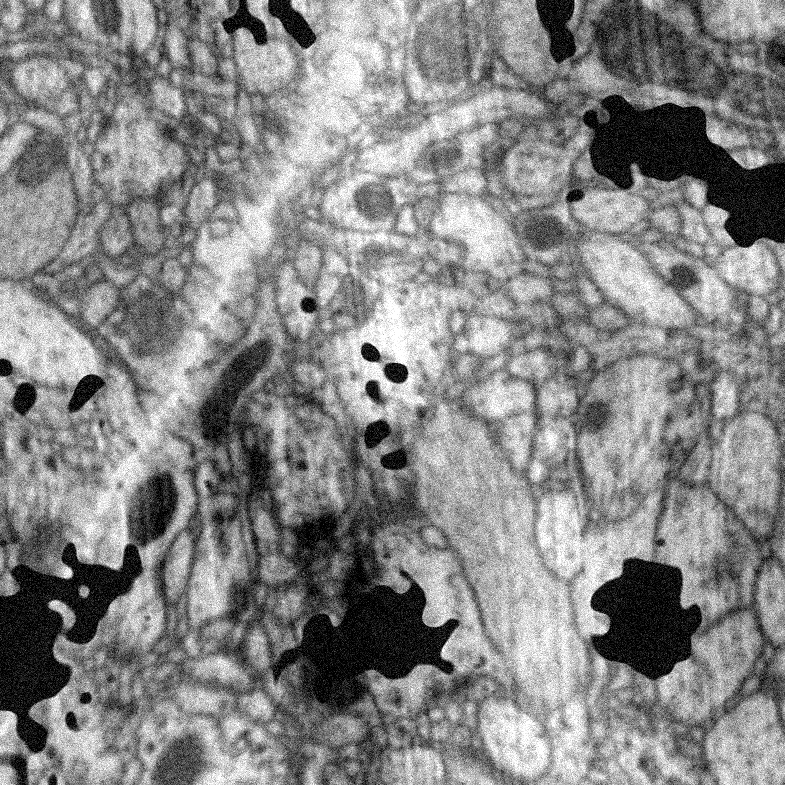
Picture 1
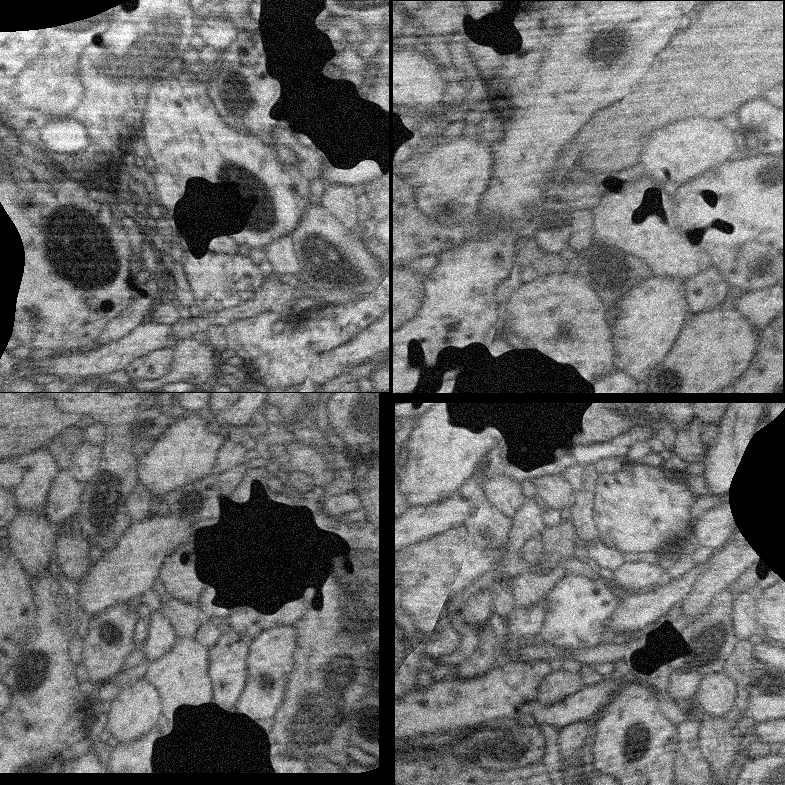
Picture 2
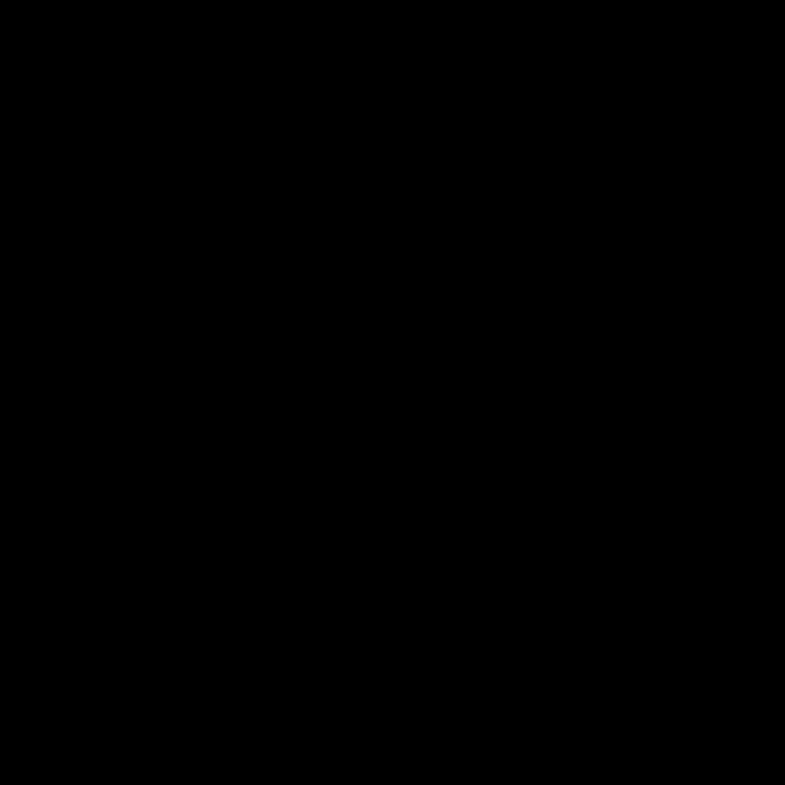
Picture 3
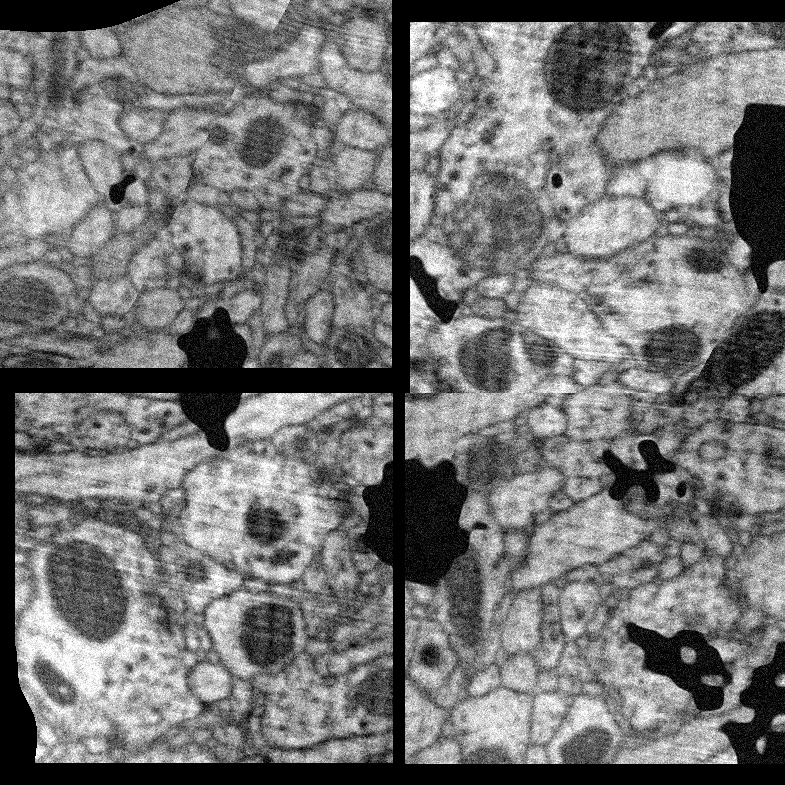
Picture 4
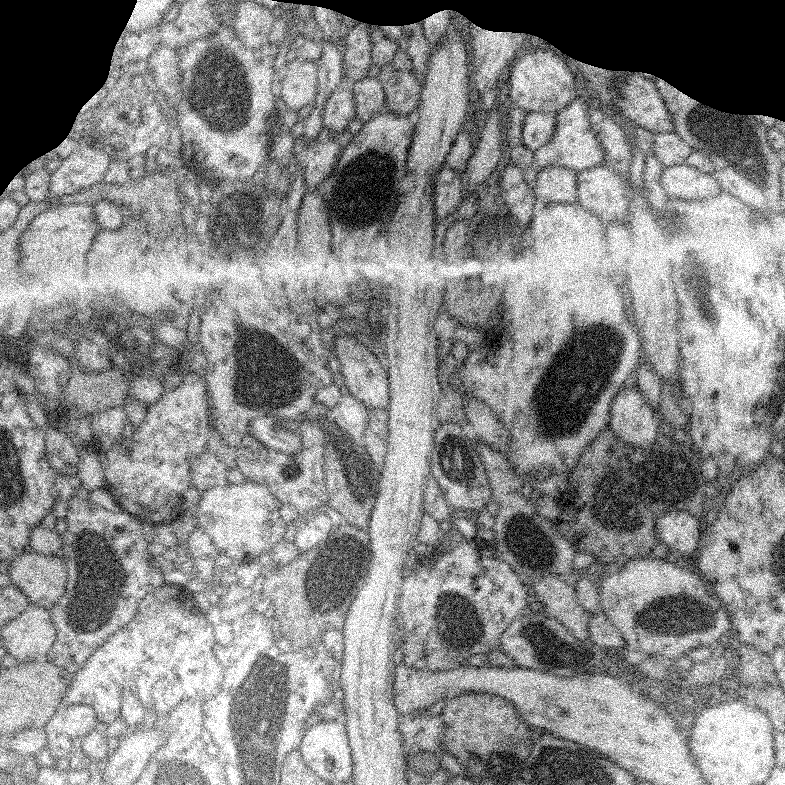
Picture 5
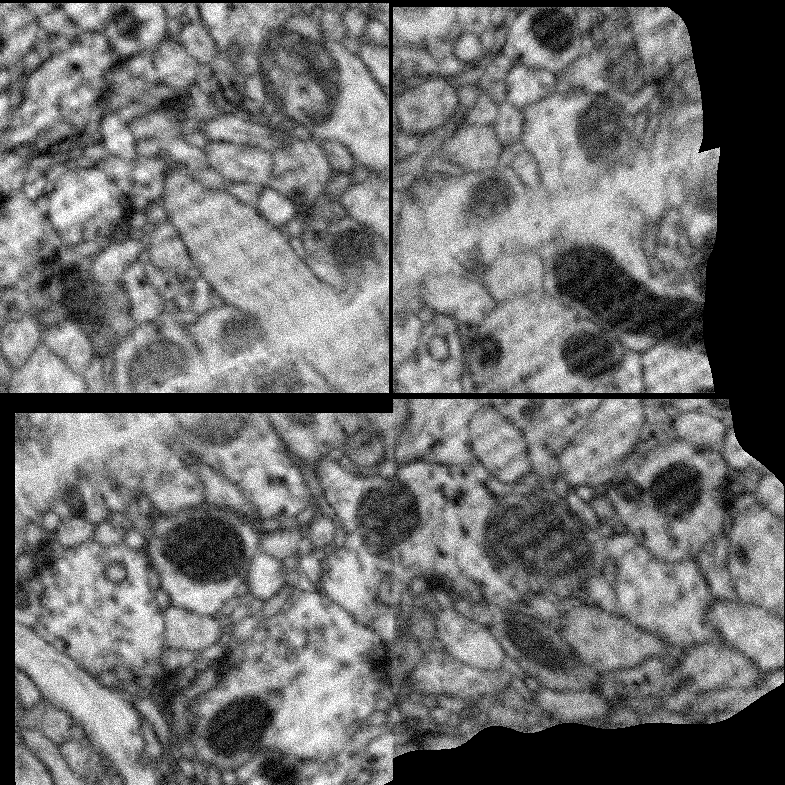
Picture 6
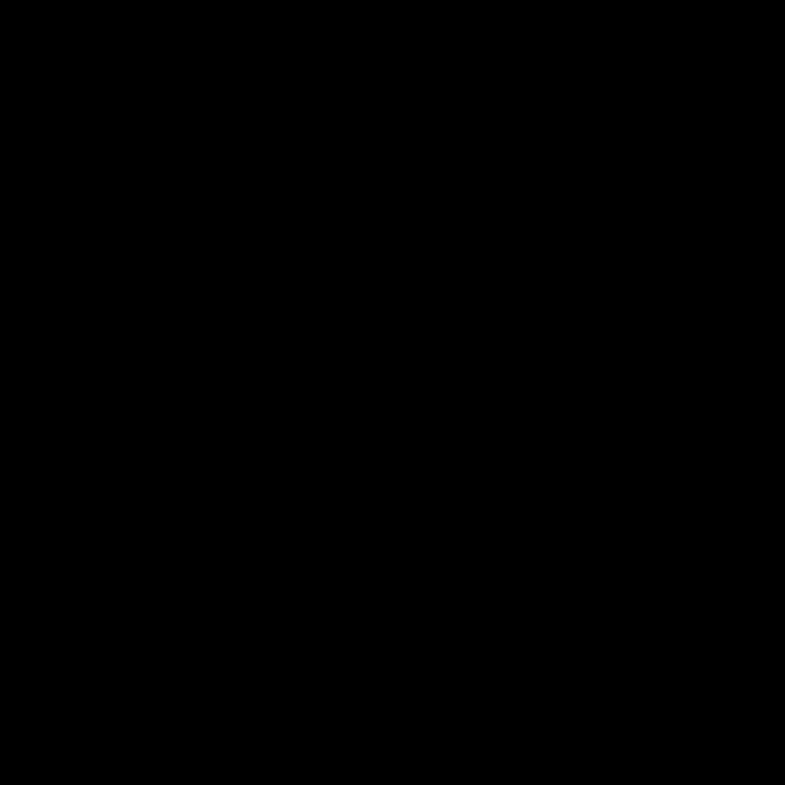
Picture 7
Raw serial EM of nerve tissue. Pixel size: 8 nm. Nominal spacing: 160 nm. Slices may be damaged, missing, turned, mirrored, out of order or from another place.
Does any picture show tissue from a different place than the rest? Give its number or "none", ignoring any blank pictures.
5

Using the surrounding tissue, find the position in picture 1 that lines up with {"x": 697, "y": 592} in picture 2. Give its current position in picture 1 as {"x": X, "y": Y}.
{"x": 224, "y": 130}

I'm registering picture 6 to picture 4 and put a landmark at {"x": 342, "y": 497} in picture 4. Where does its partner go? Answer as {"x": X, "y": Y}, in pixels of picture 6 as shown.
{"x": 44, "y": 536}

